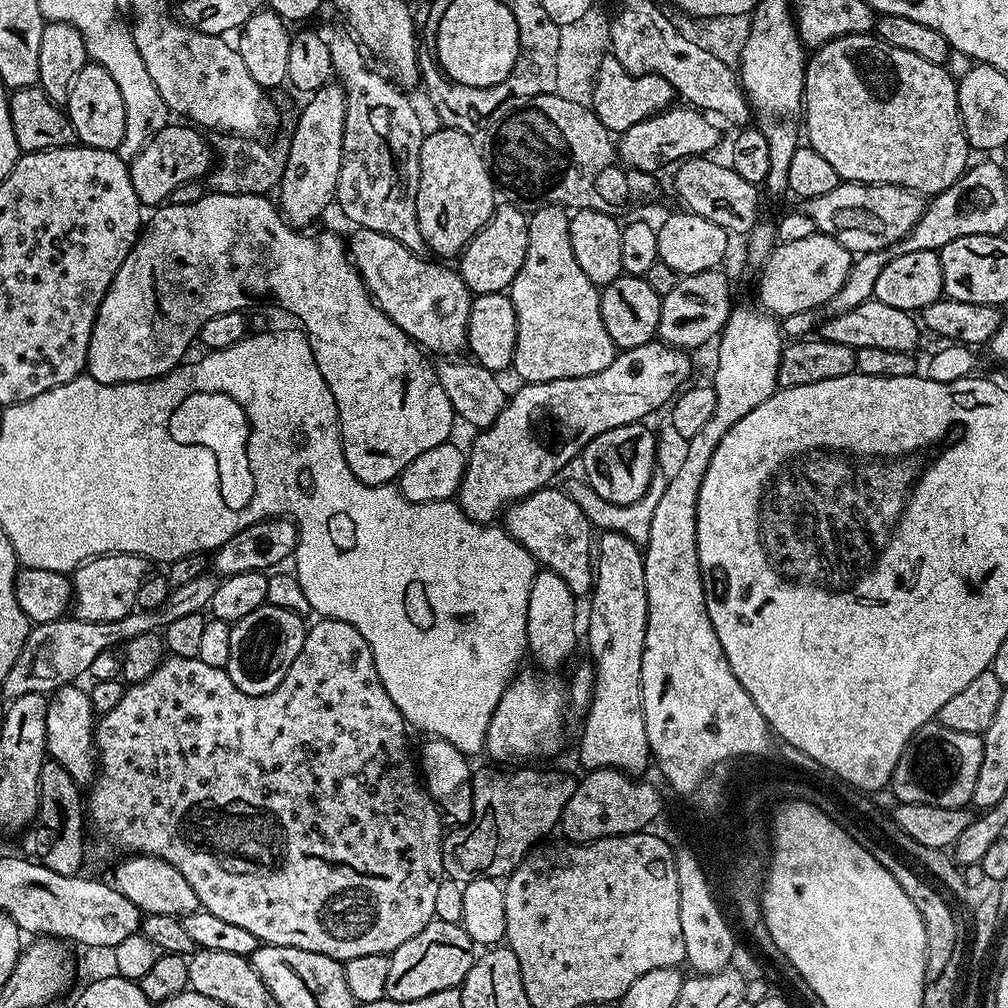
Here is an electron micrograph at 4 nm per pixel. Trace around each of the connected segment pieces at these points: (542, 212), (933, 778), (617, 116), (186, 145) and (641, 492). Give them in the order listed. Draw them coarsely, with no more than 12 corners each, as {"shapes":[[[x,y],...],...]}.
{"shapes":[[[569,209],[528,216],[510,289],[523,383],[598,374],[618,349]],[[923,724],[890,781],[901,804],[972,803],[984,738]],[[605,55],[590,107],[619,134],[673,107],[658,74],[635,76]],[[170,122],[128,173],[141,205],[207,177],[214,152],[195,127]],[[641,422],[592,438],[583,475],[605,501],[645,496],[655,431]]]}

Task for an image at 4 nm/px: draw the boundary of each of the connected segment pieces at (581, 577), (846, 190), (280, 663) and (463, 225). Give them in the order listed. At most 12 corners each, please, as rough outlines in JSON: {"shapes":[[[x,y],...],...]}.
{"shapes":[[[556,486],[502,524],[577,598],[594,587],[594,527]],[[841,182],[807,201],[818,232],[877,252],[912,232],[918,192]],[[265,602],[230,630],[230,682],[270,694],[298,658],[305,617]],[[473,137],[422,142],[416,199],[429,253],[456,258],[498,188]]]}

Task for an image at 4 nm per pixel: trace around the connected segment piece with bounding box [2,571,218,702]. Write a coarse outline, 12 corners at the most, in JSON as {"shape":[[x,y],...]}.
{"shape":[[217,577],[172,588],[162,606],[114,622],[29,627],[5,701],[79,681],[98,654],[211,605]]}

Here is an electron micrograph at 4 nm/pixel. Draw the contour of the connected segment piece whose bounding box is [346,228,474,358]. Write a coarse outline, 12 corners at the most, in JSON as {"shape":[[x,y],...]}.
{"shape":[[356,228],[350,259],[421,349],[468,346],[474,296],[455,267]]}

